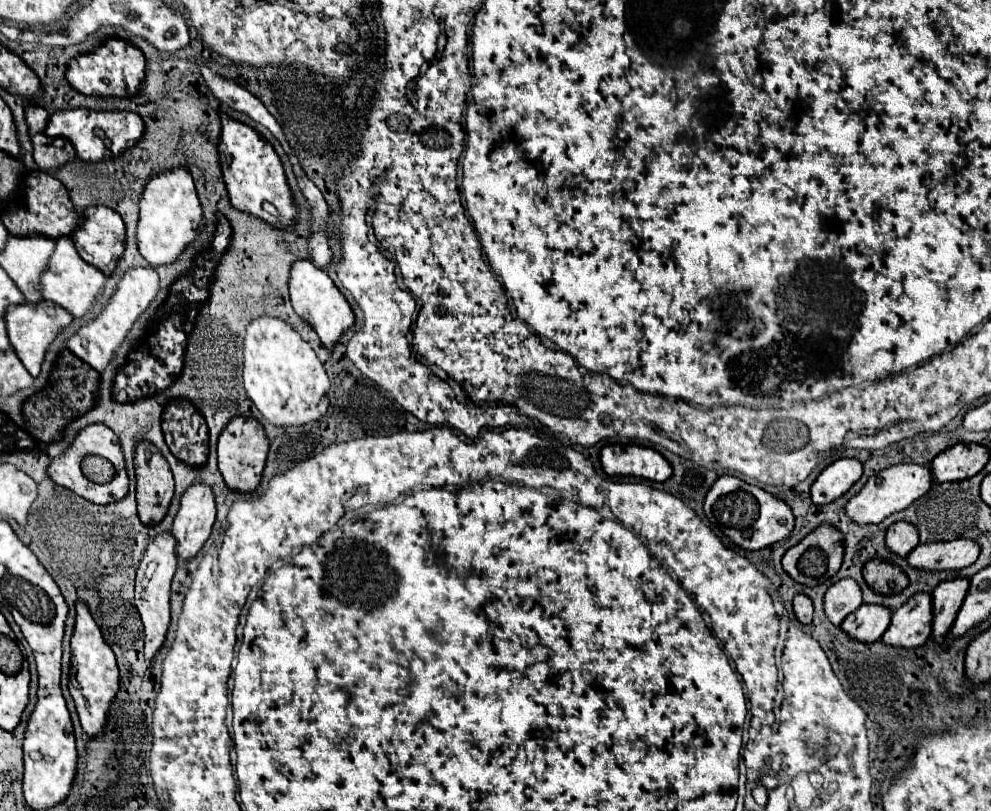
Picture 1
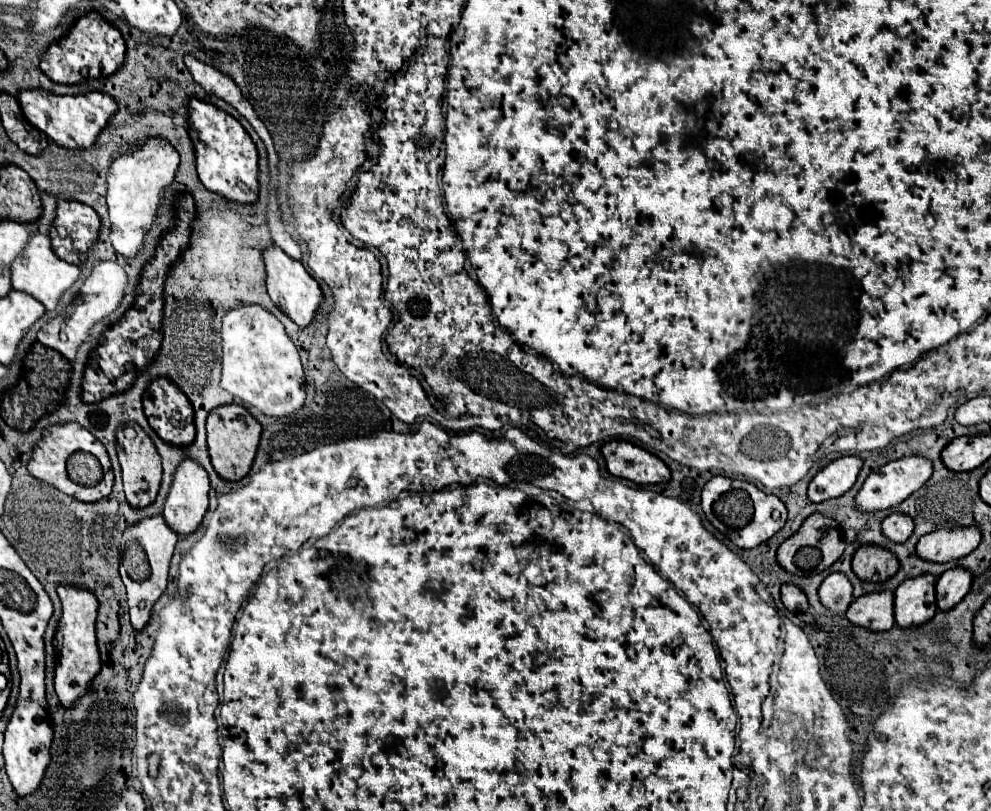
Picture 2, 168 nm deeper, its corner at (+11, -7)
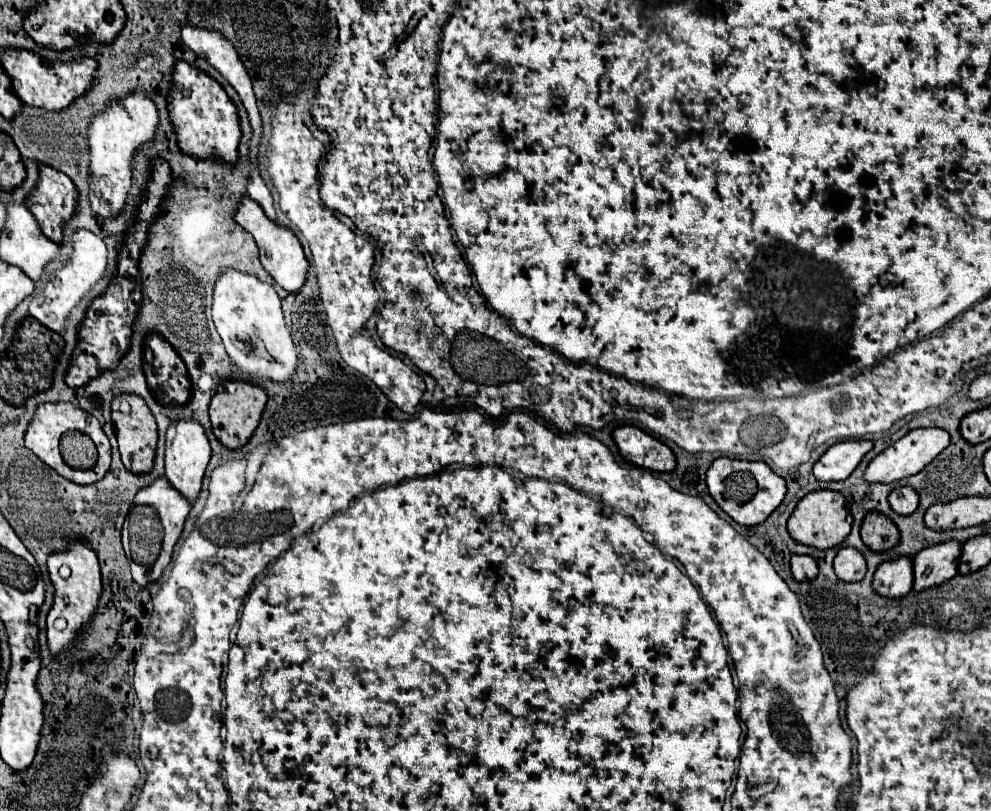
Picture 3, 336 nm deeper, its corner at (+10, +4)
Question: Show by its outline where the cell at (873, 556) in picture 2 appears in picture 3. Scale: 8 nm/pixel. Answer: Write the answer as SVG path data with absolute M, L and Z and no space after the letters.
M867 513L861 525L863 543L875 551L887 551L899 543L897 525L883 513Z

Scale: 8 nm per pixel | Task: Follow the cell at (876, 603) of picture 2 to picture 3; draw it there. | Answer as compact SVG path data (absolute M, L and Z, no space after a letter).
M895 557L883 561L873 579L875 591L885 597L903 597L913 589L913 559L911 557Z

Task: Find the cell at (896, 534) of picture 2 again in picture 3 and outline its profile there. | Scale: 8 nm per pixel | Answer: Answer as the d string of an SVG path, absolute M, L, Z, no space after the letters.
M895 487L889 495L889 503L895 513L911 515L919 505L919 495L913 487Z

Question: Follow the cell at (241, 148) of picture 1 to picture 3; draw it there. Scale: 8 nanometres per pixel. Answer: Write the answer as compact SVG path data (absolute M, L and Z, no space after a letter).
M177 61L167 95L167 111L177 133L177 145L183 153L191 153L199 159L215 157L219 161L227 161L227 165L237 161L237 145L241 137L237 109L213 77L191 63Z

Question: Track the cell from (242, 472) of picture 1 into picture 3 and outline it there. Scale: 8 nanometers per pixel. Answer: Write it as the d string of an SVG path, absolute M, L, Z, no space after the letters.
M223 381L217 387L217 391L211 399L211 405L209 405L213 433L229 449L237 449L237 447L245 445L259 425L265 403L267 403L265 389L251 385L251 383L245 383L245 381Z

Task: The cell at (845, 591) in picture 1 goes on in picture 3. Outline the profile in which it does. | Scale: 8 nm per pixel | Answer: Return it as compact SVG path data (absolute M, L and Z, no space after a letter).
M841 547L835 555L835 573L843 577L843 581L859 581L865 577L867 563L859 549L855 547Z

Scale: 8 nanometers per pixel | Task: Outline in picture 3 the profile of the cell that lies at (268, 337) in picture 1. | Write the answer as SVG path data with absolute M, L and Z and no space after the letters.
M237 269L221 271L213 291L213 323L235 369L273 381L285 381L293 375L297 367L297 353L283 321L281 299L273 285Z

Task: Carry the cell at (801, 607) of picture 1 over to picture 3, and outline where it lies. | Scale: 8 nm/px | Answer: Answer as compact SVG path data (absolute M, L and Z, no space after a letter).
M791 555L791 571L797 581L813 579L819 573L817 561L811 555Z

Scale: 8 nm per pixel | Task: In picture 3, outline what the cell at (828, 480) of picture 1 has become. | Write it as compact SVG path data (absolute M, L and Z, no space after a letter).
M865 439L835 443L815 463L813 475L819 481L843 481L855 471L855 467L863 459L863 455L871 451L871 447L873 447L873 441L865 441Z

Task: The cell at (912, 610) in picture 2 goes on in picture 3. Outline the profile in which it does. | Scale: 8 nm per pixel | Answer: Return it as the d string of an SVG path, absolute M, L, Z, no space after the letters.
M945 541L931 545L913 557L915 583L913 589L927 589L931 585L941 585L957 573L961 557L959 541Z

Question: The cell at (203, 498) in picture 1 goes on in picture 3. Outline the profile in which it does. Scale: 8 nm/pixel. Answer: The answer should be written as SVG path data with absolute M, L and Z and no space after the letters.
M179 419L169 425L167 445L165 445L165 477L189 501L195 501L201 491L201 481L209 457L211 457L211 447L203 425L199 425L195 419Z

